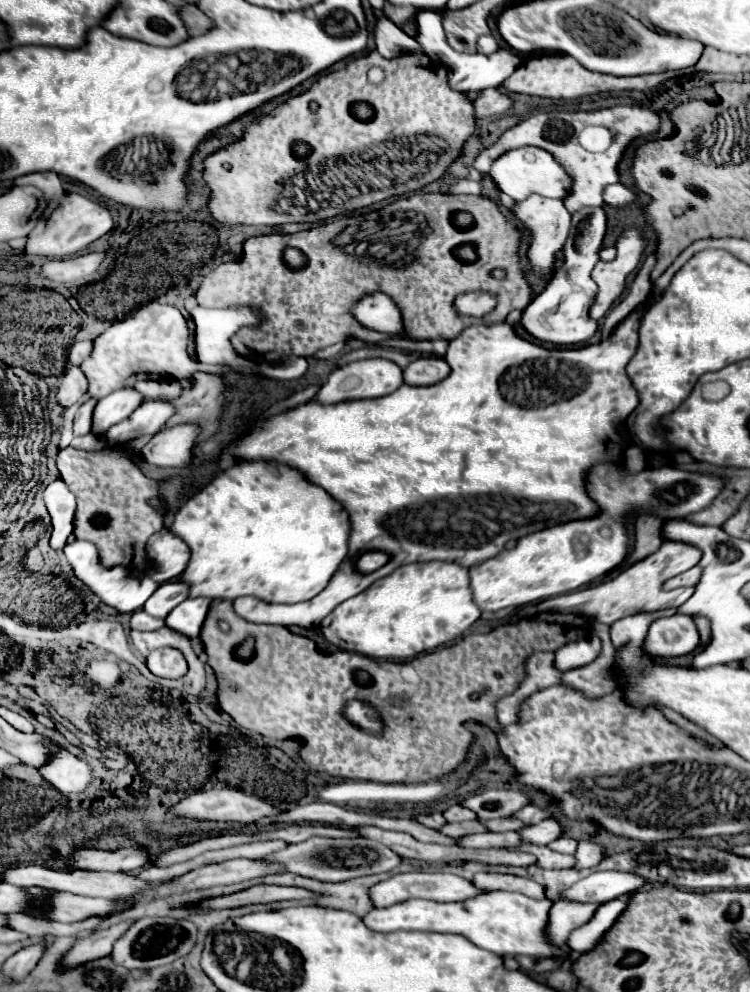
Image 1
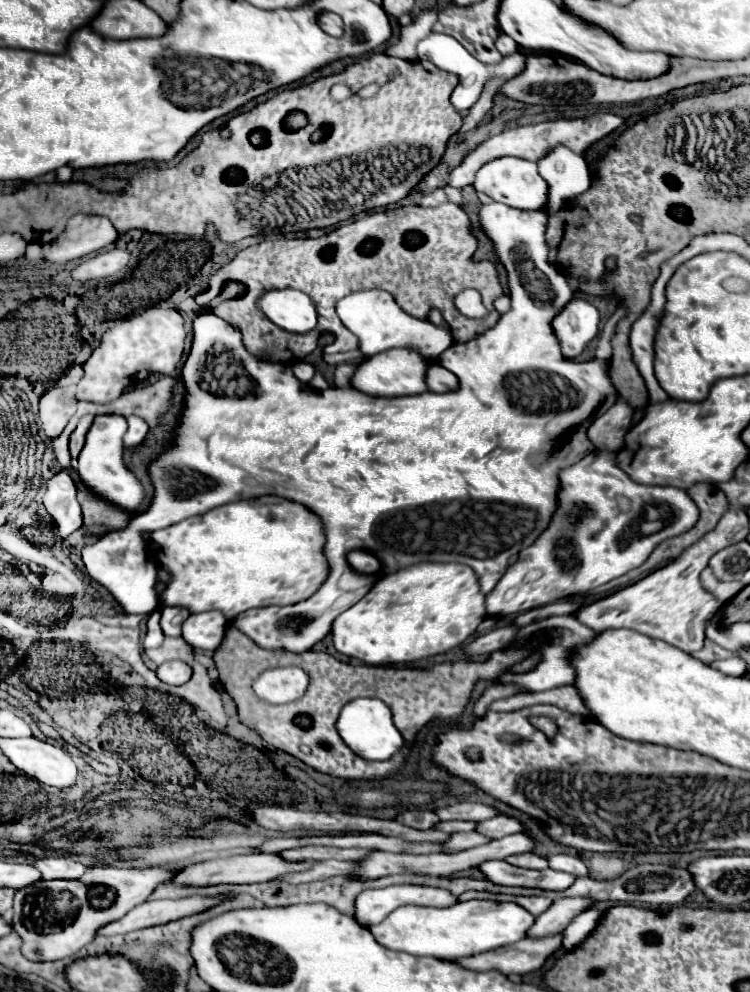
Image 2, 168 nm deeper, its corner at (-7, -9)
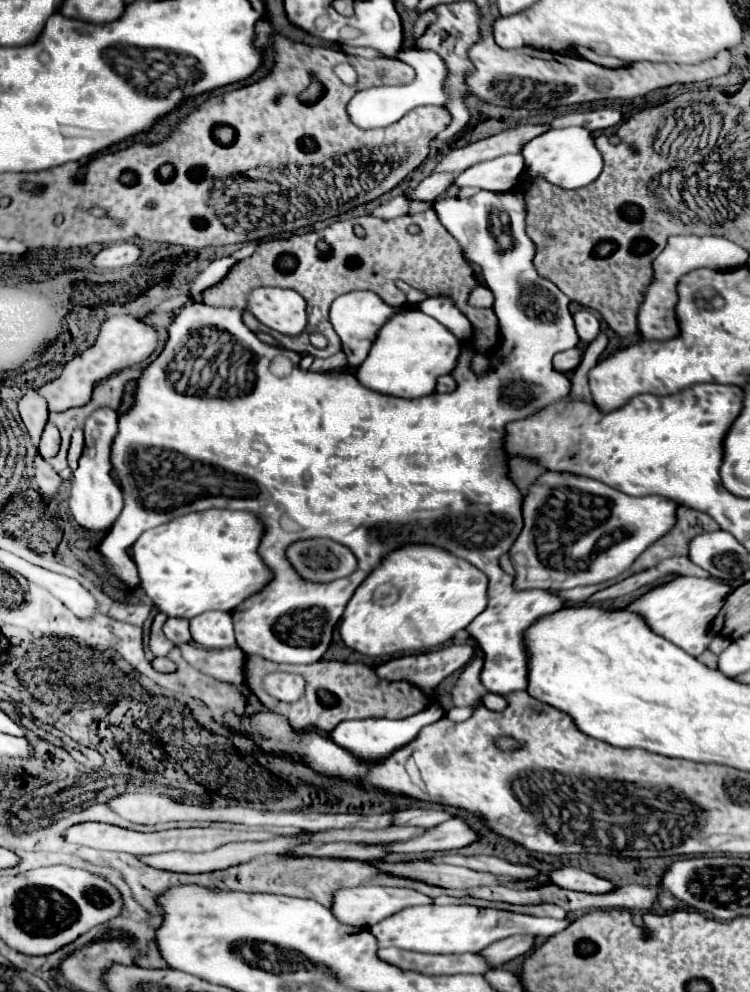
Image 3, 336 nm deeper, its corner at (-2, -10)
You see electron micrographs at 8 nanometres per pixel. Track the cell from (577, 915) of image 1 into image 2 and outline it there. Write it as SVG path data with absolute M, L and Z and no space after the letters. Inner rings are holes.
M563 934L543 938L523 938L521 942L501 946L497 950L475 954L473 958L459 958L457 964L469 970L501 970L503 974L529 974L547 962L563 946Z

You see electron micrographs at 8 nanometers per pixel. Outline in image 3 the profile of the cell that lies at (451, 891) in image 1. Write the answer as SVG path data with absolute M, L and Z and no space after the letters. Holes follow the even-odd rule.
M346 887L338 889L332 897L332 913L340 923L354 925L360 929L372 927L374 923L380 923L382 919L390 917L392 913L398 913L400 909L412 907L412 905L428 905L432 903L430 897L414 891L414 889L400 889L400 887Z

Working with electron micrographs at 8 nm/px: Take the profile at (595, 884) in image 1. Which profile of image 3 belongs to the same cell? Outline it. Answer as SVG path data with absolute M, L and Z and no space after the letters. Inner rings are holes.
M516 935L508 939L500 939L492 943L490 947L482 949L480 955L488 961L490 967L500 967L502 963L528 953L534 947L534 937L532 935Z

